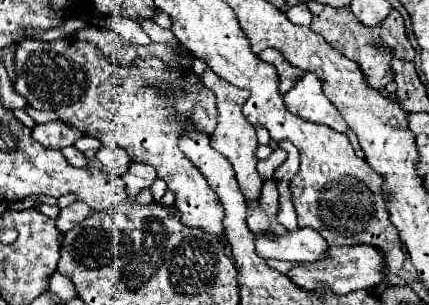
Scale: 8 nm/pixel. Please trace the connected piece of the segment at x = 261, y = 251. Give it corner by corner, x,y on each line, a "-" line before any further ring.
299,227
285,235
273,235
273,237
261,233
255,239
255,251
263,259
303,263
321,259
325,249
327,241
319,235
319,231
311,227

